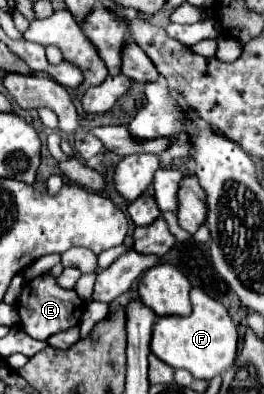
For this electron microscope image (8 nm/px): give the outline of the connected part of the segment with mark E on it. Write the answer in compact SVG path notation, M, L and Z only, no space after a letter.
M41 275L23 285L17 303L17 313L19 313L19 327L27 335L39 341L47 341L51 335L79 325L79 319L83 315L83 301L73 289L61 289L51 275Z

